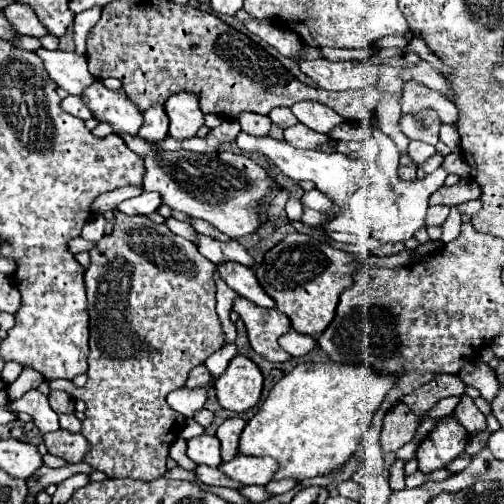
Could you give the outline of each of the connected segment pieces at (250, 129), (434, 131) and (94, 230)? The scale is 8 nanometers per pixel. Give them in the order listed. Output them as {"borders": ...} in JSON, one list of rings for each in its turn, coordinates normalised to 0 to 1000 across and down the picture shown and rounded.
{"borders":[[[[476,222],[468,230],[468,238],[476,242],[480,258],[492,262],[492,266],[520,266],[520,270],[528,270],[536,262],[536,250],[540,250],[532,230],[504,226],[504,222]]],[[[841,218],[829,226],[802,226],[794,234],[794,258],[813,278],[837,278],[857,290],[869,282],[873,250],[877,250],[877,242],[861,218]]],[[[183,425],[179,437],[171,440],[171,448],[163,452],[163,472],[194,480],[206,468],[206,448],[210,448],[206,429],[202,425]]]]}

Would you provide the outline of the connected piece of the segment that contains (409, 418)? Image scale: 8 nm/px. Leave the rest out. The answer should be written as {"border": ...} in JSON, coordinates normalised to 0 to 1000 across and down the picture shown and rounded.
{"border":[[[790,798],[762,829],[762,849],[754,861],[754,881],[766,897],[782,897],[806,877],[821,869],[821,857],[833,841],[833,829],[817,821],[817,813],[802,802]]]}

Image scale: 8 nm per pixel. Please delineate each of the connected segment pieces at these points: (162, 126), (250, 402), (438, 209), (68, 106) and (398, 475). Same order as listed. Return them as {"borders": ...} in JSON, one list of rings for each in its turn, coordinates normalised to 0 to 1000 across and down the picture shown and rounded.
{"borders":[[[[302,210],[286,222],[286,246],[274,270],[294,282],[317,282],[333,270],[333,230],[325,226],[325,210]]],[[[464,706],[448,738],[429,754],[425,774],[440,810],[488,817],[508,806],[520,782],[520,738],[488,706]]],[[[853,409],[845,425],[845,448],[877,448],[889,433],[889,409]]],[[[131,190],[131,194],[123,198],[123,206],[119,206],[119,210],[123,210],[131,222],[139,222],[139,226],[147,226],[147,230],[163,234],[163,238],[179,234],[179,218],[163,214],[163,206],[159,206],[159,194],[155,194],[155,190]]],[[[786,909],[782,921],[774,925],[774,968],[778,972],[798,972],[802,968],[802,925],[806,925],[806,913],[798,909]]]]}

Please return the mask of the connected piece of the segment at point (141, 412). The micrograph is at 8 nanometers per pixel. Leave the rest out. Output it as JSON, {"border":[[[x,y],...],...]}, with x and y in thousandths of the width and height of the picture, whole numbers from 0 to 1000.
{"border":[[[230,417],[226,433],[226,460],[218,468],[206,468],[183,496],[179,496],[179,528],[167,544],[171,575],[175,575],[175,619],[179,619],[179,706],[175,706],[175,758],[155,770],[139,754],[95,754],[99,774],[127,774],[135,778],[147,794],[163,794],[171,802],[171,833],[163,833],[163,865],[179,881],[179,897],[167,905],[167,917],[179,921],[187,933],[206,937],[214,948],[270,948],[270,952],[310,952],[329,940],[329,909],[333,909],[333,889],[337,881],[361,861],[369,845],[369,829],[357,825],[357,817],[341,813],[329,798],[329,786],[341,774],[353,774],[369,762],[373,742],[381,730],[397,726],[409,718],[413,706],[421,706],[429,694],[437,694],[448,683],[448,667],[437,643],[437,631],[429,623],[429,560],[425,560],[425,536],[429,524],[413,520],[393,492],[337,460],[325,444],[306,444],[290,429],[250,429]]]}

